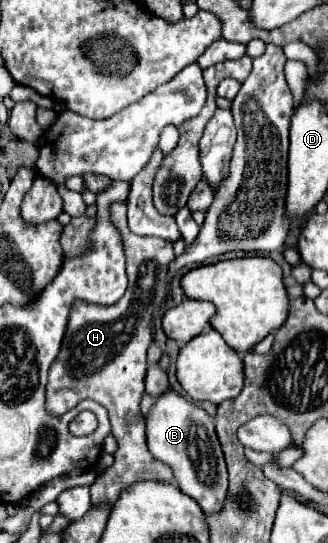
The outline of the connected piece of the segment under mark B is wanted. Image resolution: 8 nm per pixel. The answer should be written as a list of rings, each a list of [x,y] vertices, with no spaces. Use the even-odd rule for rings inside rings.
[[[171,390],[161,394],[147,416],[147,446],[157,460],[171,466],[179,490],[191,496],[201,506],[205,516],[223,510],[229,488],[227,466],[219,440],[215,436],[213,420],[203,408],[187,402]],[[191,450],[197,452],[197,460],[193,460]]]

